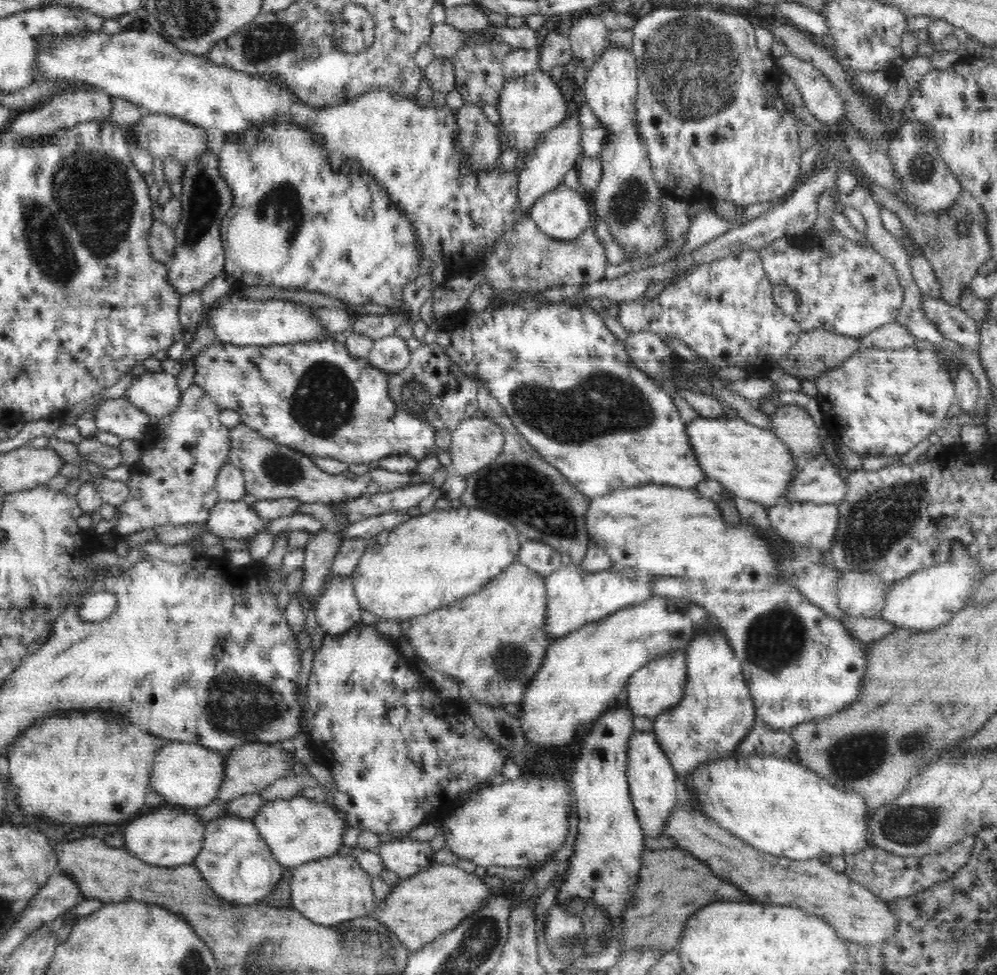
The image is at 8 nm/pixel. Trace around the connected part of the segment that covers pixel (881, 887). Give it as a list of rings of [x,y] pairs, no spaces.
[[[970,843],[950,846],[942,853],[932,853],[921,857],[900,856],[890,851],[884,851],[880,847],[869,846],[862,852],[846,854],[845,873],[854,881],[860,883],[866,889],[870,889],[874,895],[882,901],[891,902],[900,897],[907,897],[935,885],[937,882],[946,882],[970,857],[972,847]]]

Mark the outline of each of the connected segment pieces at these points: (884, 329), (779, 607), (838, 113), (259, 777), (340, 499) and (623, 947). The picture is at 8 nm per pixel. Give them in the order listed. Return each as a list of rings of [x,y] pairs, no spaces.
[[[894,321],[865,334],[861,338],[860,349],[880,347],[880,349],[898,350],[914,347],[914,342],[916,342],[916,339],[908,331],[908,328]]]
[[[654,578],[652,595],[684,599],[708,610],[714,623],[724,632],[723,639],[732,647],[734,658],[741,663],[742,674],[754,701],[756,720],[764,722],[770,729],[788,731],[801,722],[836,714],[854,704],[862,694],[868,645],[856,639],[843,622],[826,615],[788,582],[780,582],[758,592],[739,593],[720,591],[708,582]]]
[[[786,54],[775,60],[778,70],[790,75],[796,82],[810,114],[820,122],[832,126],[846,115],[844,100],[840,91],[822,72],[810,62],[799,60],[792,54]]]
[[[248,743],[234,747],[225,754],[224,779],[218,797],[222,801],[228,802],[243,794],[261,792],[262,789],[274,784],[286,774],[309,774],[306,765],[296,762],[290,752],[287,752],[279,743]]]
[[[242,422],[230,429],[230,440],[232,444],[228,462],[242,471],[247,494],[254,495],[257,500],[296,498],[301,504],[342,504],[354,498],[392,492],[402,486],[416,486],[429,481],[424,475],[392,472],[382,467],[370,469],[360,476],[352,474],[349,470],[340,475],[329,474],[318,468],[312,462],[311,456],[264,438]]]
[[[678,847],[661,850],[646,849],[642,853],[638,884],[634,888],[631,904],[626,906],[626,912],[622,916],[622,938],[619,939],[619,952],[623,955],[630,949],[658,949],[663,954],[668,951],[678,951],[678,942],[687,922],[694,914],[702,910],[702,907],[716,901],[736,902],[738,900],[751,902],[741,890],[738,890],[732,883],[720,879],[718,875],[714,875],[706,862],[694,857],[688,851],[678,849]]]

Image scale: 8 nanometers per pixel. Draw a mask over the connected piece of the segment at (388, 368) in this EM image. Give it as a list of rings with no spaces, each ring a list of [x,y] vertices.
[[[392,334],[379,338],[374,343],[368,361],[390,376],[408,366],[410,354],[406,340]]]

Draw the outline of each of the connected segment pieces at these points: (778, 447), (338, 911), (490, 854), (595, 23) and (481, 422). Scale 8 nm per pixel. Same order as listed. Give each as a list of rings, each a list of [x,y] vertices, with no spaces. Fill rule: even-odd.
[[[731,414],[728,418],[698,416],[686,424],[686,435],[707,478],[720,482],[734,496],[772,507],[784,503],[798,468],[788,446],[772,431]]]
[[[334,853],[316,861],[293,867],[290,886],[291,904],[309,921],[324,926],[336,926],[353,918],[372,915],[374,909],[372,877],[360,867],[352,854]]]
[[[525,771],[515,780],[503,780],[501,784],[490,784],[478,792],[470,794],[465,802],[456,807],[440,821],[445,828],[445,842],[457,856],[473,862],[476,866],[502,866],[527,868],[536,862],[542,862],[562,847],[570,832],[570,808],[572,808],[573,790],[571,781],[560,774],[533,774]]]
[[[582,13],[574,16],[573,20],[569,40],[574,57],[586,66],[591,66],[602,56],[603,50],[608,48],[610,32],[601,16]]]
[[[468,417],[451,430],[450,470],[467,478],[492,464],[502,452],[502,427],[488,417]]]

